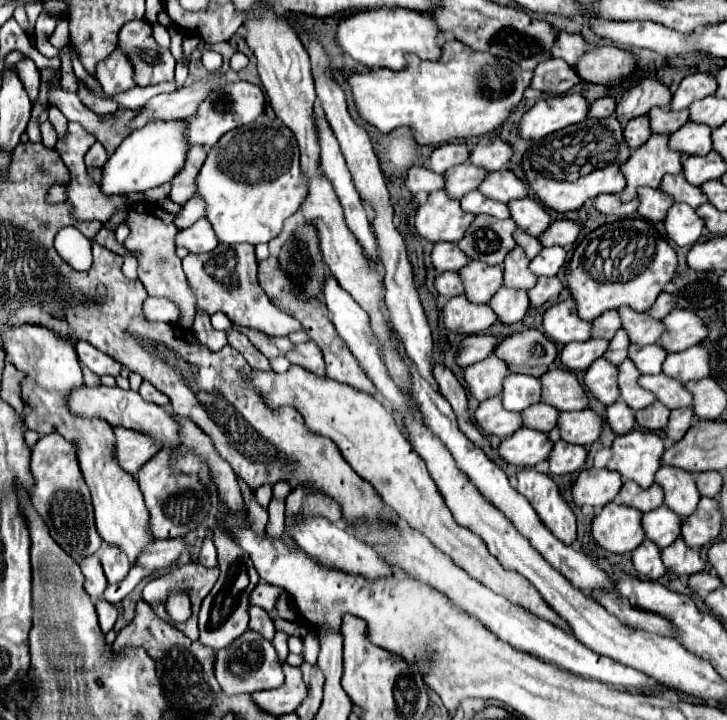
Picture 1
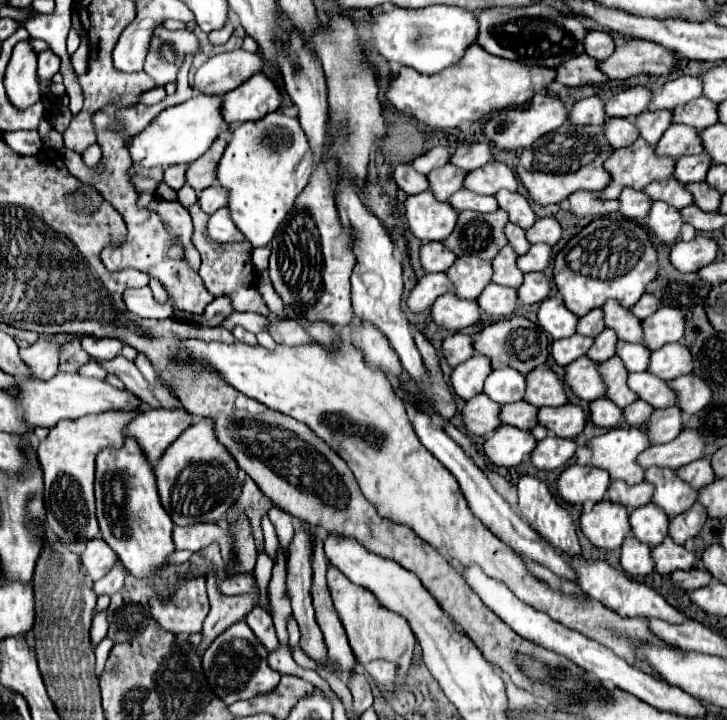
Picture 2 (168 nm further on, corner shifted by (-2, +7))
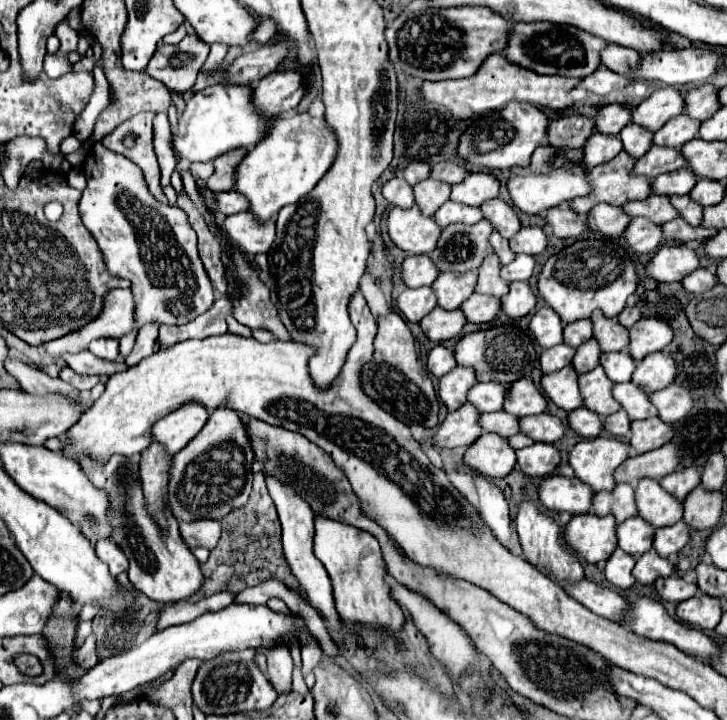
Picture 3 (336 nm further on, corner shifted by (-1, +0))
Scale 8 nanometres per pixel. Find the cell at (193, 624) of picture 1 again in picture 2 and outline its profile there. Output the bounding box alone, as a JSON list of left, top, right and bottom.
[150,578,210,634]

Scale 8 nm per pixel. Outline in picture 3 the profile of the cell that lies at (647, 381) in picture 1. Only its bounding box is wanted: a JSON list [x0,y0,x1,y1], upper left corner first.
[613,381,657,421]

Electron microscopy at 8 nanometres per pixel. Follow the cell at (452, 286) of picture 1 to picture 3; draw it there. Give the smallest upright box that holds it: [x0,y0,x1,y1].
[397,287,437,323]

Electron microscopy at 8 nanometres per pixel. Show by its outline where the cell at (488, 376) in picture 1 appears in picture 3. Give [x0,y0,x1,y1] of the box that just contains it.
[439,367,477,411]

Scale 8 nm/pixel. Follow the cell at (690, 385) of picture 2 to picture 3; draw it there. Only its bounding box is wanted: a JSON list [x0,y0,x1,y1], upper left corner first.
[649,383,693,423]

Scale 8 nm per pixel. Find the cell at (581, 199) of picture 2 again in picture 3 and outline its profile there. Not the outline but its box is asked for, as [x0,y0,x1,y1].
[545,205,587,239]

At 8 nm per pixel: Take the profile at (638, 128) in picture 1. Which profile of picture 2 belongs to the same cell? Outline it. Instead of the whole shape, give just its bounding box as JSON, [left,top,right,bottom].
[604,118,638,148]

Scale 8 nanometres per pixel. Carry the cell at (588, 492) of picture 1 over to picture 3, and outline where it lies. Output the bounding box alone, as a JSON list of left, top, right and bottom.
[539,475,595,515]

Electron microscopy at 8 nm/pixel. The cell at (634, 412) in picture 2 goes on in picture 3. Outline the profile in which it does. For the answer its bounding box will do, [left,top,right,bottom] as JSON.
[605,409,631,439]

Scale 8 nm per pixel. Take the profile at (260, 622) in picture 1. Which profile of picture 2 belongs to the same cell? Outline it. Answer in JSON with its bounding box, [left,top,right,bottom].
[246,606,280,652]

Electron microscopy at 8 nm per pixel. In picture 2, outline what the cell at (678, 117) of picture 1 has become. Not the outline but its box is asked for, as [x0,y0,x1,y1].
[634,110,670,146]

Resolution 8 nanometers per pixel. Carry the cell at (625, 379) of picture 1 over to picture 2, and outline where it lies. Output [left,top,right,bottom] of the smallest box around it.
[598,356,636,408]

